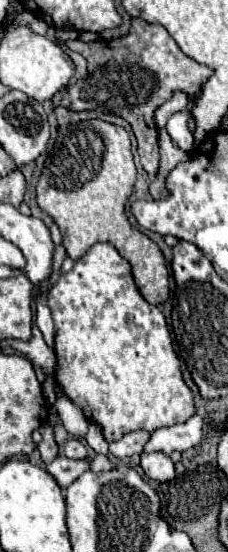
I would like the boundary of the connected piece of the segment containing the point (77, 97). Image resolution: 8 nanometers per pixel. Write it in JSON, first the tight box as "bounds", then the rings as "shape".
{"bounds":[53,19,211,175],"shape":[[[133,19],[129,35],[111,41],[81,43],[67,41],[67,47],[81,53],[87,59],[89,75],[77,81],[75,85],[61,89],[53,99],[53,107],[67,107],[69,111],[101,111],[123,117],[137,137],[137,151],[141,165],[147,173],[155,175],[159,167],[157,153],[157,127],[153,121],[153,111],[165,103],[173,91],[181,89],[185,93],[197,93],[199,87],[207,81],[211,71],[205,65],[199,65],[187,57],[163,25],[151,25],[141,19]]]}

